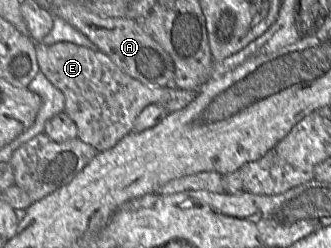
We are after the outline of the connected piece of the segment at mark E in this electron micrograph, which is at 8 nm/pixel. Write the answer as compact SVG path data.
M70 42L36 43L36 57L40 72L64 94L64 111L77 126L77 138L99 152L111 149L132 132L135 119L146 106L160 104L173 113L185 108L197 95L177 87L144 85L125 74L101 51Z

